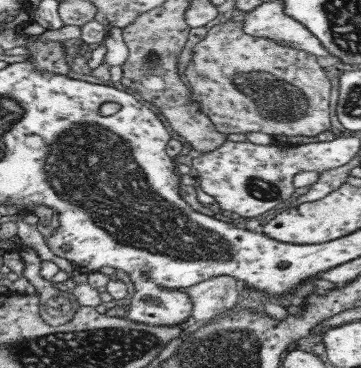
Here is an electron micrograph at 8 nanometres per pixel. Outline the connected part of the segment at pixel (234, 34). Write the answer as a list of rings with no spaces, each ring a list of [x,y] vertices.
[[[239,18],[231,21],[226,21],[212,26],[204,36],[204,38],[196,43],[190,49],[190,59],[188,64],[184,67],[184,77],[190,85],[190,99],[194,103],[198,103],[200,113],[204,113],[216,131],[221,134],[228,135],[228,133],[266,133],[272,137],[314,137],[318,133],[330,131],[330,121],[328,113],[328,93],[330,93],[330,81],[324,75],[323,68],[316,62],[316,56],[304,52],[302,50],[294,49],[290,46],[282,46],[270,40],[270,38],[251,36],[242,32],[242,22]]]

